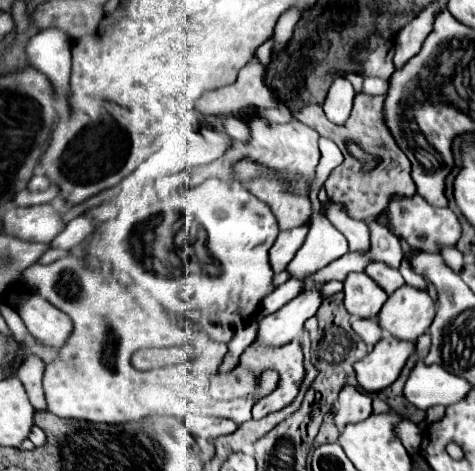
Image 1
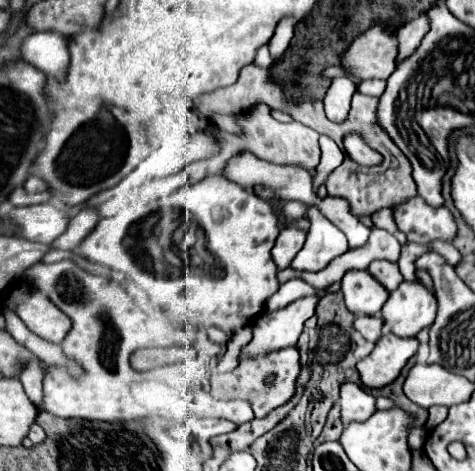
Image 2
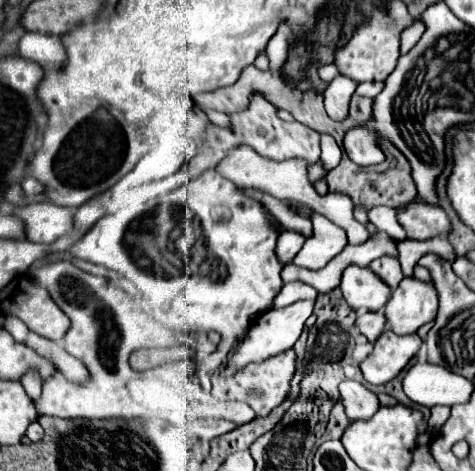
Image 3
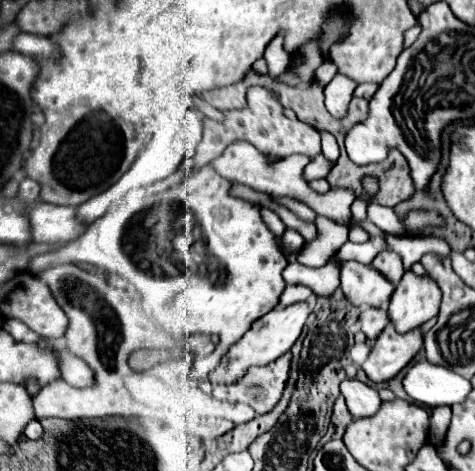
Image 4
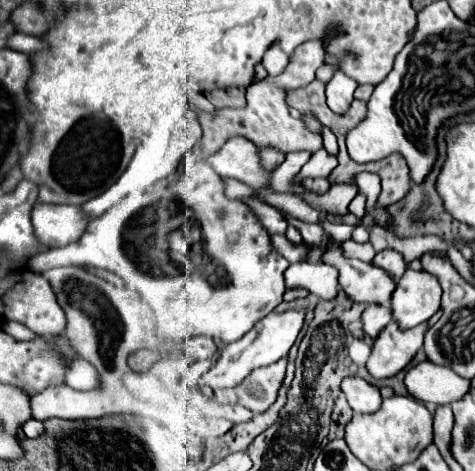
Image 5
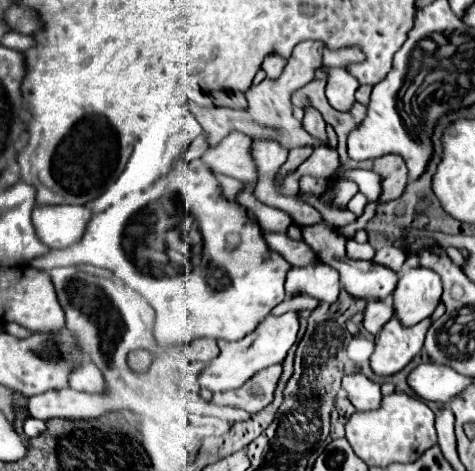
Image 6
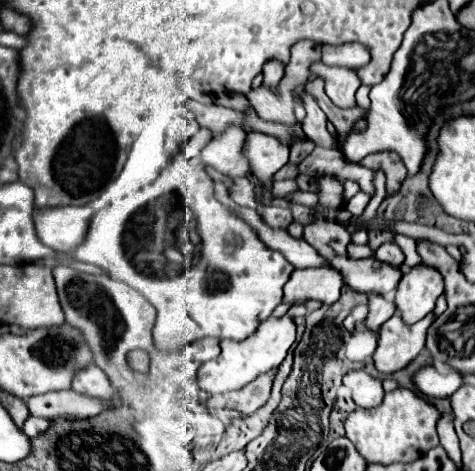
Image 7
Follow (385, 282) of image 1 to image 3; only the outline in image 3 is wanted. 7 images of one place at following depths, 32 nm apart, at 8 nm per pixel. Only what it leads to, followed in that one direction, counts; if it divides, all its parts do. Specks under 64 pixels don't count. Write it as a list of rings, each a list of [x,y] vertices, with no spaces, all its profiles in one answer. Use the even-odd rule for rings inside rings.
[[[380,256],[376,258],[370,268],[390,286],[390,288],[396,288],[400,284],[400,280],[404,278],[402,274],[402,268],[400,268],[400,262],[398,262],[398,256]]]

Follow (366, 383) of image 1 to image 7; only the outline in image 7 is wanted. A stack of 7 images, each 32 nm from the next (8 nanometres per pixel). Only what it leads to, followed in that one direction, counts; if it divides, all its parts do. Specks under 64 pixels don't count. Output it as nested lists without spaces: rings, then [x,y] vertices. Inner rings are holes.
[[[396,312],[378,330],[378,348],[374,352],[374,362],[380,372],[392,374],[408,366],[426,344],[426,330],[434,322],[434,312],[424,316],[416,324],[406,324]]]

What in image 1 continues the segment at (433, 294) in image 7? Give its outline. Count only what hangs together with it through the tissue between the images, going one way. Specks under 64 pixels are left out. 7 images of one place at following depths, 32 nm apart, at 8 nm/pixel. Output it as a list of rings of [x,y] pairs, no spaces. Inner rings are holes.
[[[402,284],[392,296],[388,296],[384,308],[378,314],[380,326],[400,340],[416,340],[428,330],[436,316],[436,302],[426,290],[418,290],[410,284]]]

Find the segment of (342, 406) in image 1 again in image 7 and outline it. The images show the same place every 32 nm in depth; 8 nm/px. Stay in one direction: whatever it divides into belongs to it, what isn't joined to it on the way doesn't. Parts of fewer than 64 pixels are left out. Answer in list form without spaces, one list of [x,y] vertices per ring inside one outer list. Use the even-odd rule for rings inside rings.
[[[350,370],[344,376],[344,384],[352,388],[352,398],[360,408],[374,408],[384,398],[382,380],[370,376],[364,370]]]

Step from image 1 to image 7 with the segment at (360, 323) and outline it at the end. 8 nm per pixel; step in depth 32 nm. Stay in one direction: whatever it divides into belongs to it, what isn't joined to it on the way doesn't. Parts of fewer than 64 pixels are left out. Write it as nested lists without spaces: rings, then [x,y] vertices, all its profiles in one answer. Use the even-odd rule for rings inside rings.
[[[370,294],[368,296],[368,328],[370,330],[378,330],[388,318],[392,318],[392,314],[396,312],[396,306],[394,302],[388,302],[386,296],[380,296],[380,294]]]

